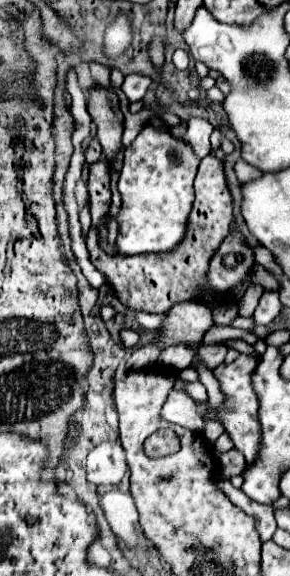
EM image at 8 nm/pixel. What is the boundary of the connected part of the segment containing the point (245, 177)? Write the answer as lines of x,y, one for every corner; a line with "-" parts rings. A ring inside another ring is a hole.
238,159
238,161
234,163
234,173
236,173
238,181
250,181
250,179
256,179
256,177
262,175
256,167
248,165
244,159

